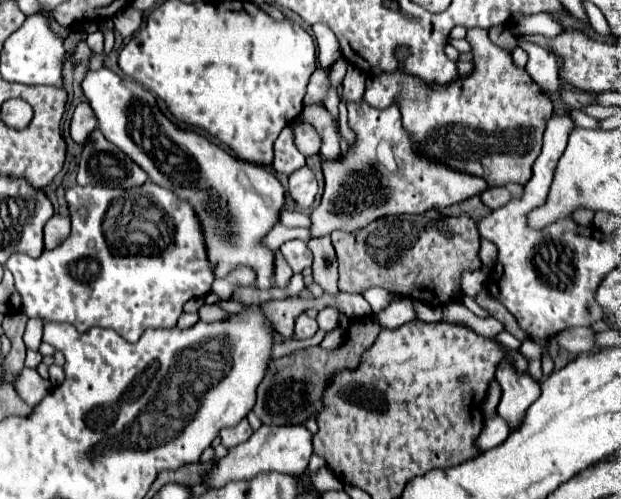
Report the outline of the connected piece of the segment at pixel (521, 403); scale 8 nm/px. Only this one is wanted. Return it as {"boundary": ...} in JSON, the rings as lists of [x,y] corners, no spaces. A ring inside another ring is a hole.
{"boundary":[[[504,357],[498,365],[494,379],[502,387],[498,415],[504,417],[512,429],[516,429],[522,423],[526,409],[538,399],[540,385],[528,373],[518,373],[508,357]]]}

